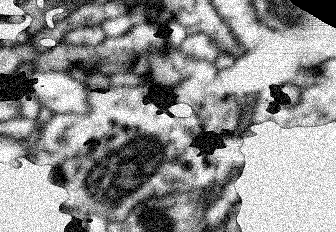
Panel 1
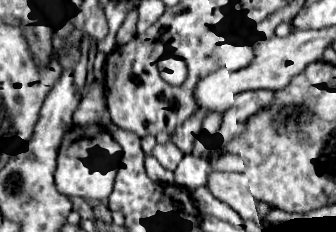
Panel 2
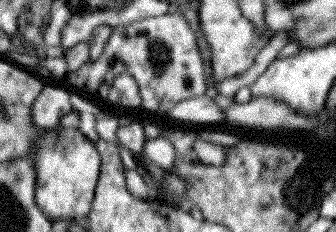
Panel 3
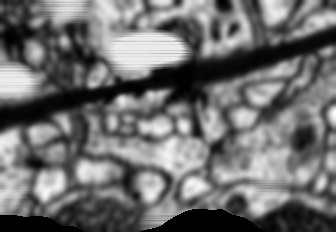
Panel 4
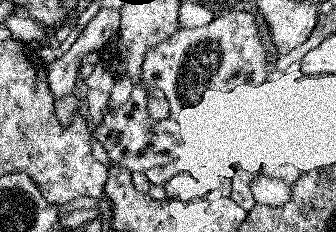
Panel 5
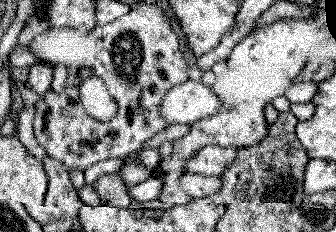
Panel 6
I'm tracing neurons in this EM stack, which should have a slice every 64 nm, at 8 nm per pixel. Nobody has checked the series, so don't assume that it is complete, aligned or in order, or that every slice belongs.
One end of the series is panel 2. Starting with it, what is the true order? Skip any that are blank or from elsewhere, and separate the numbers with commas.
2, 3, 6, 5, 4, 1

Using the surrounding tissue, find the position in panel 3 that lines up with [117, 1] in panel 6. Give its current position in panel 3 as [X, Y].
[156, 0]

